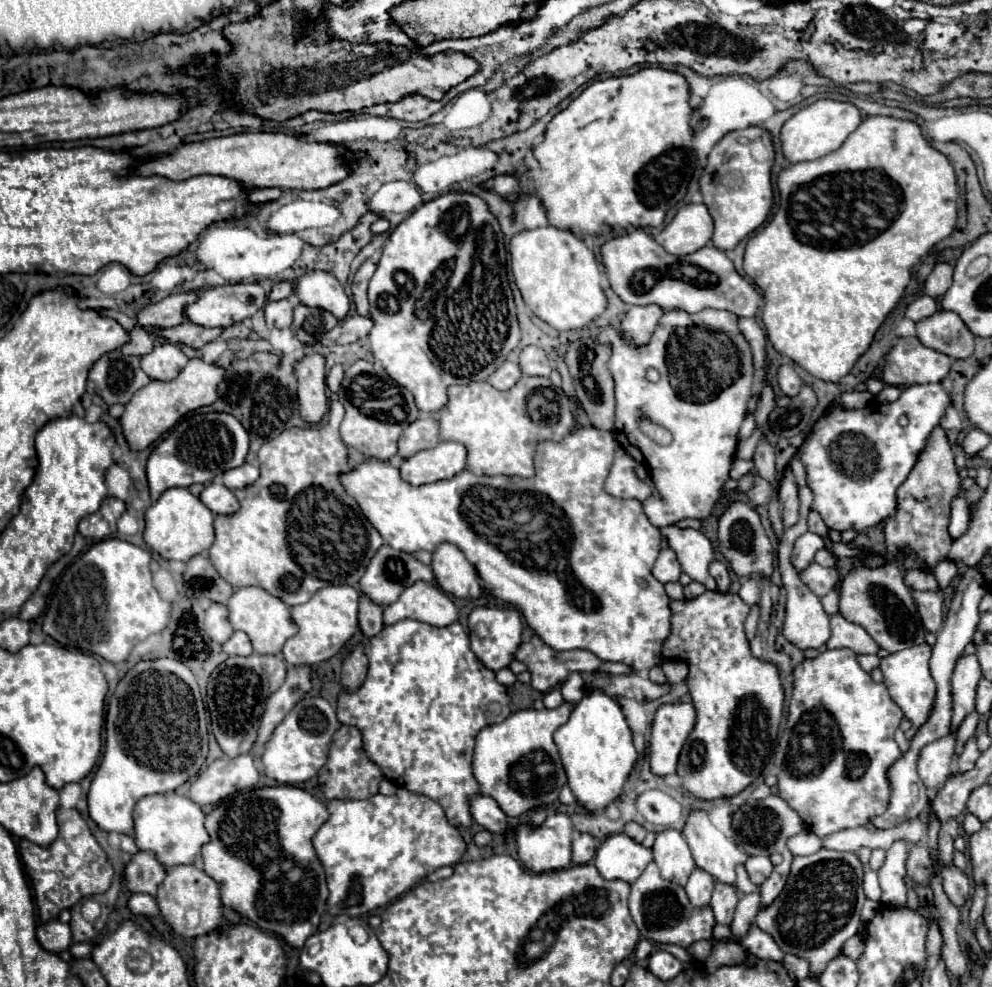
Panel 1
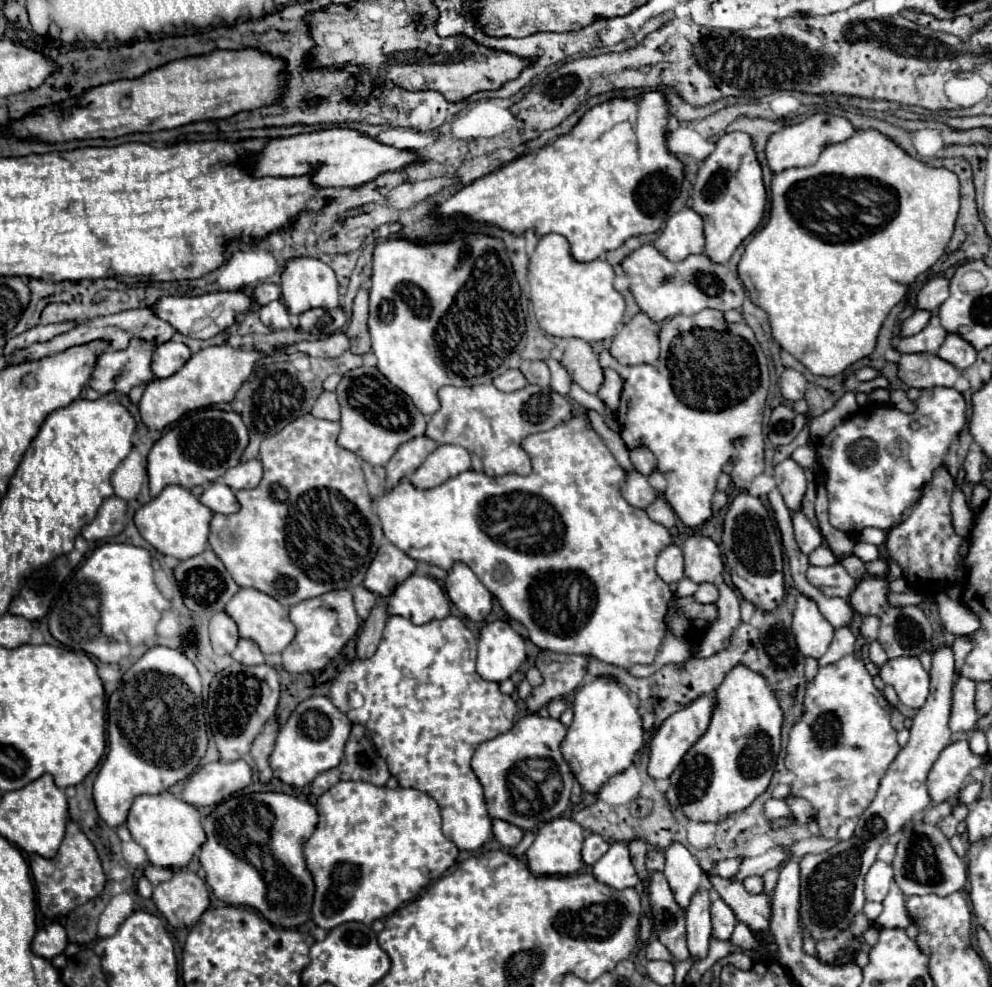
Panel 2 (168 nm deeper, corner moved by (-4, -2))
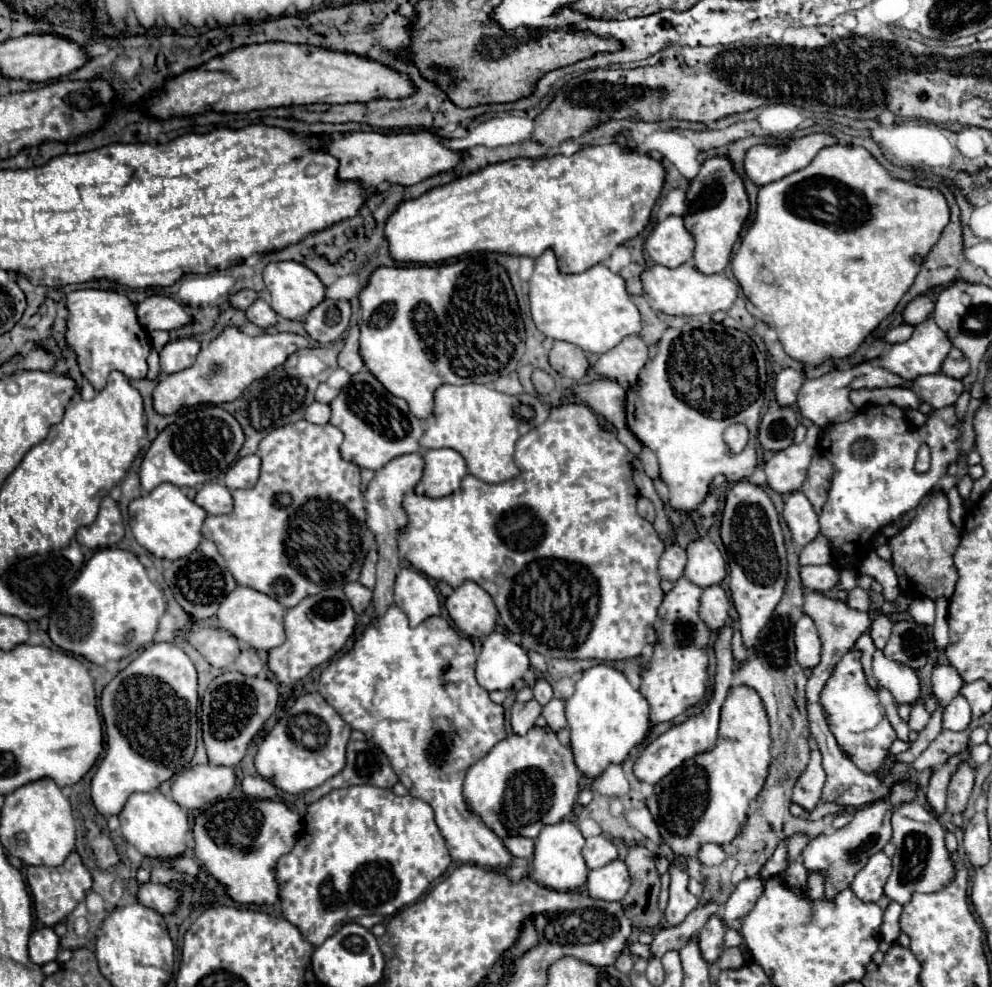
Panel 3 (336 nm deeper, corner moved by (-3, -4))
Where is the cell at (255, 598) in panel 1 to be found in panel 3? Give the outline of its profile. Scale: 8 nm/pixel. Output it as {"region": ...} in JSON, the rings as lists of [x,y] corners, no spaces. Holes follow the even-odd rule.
{"region":[[[237,586],[221,602],[217,618],[219,618],[219,626],[229,630],[243,644],[247,644],[247,646],[251,646],[255,650],[271,650],[271,648],[277,648],[277,646],[281,646],[285,642],[283,614],[285,614],[285,606],[281,606],[277,600],[273,600],[273,598],[253,590],[253,588]]]}

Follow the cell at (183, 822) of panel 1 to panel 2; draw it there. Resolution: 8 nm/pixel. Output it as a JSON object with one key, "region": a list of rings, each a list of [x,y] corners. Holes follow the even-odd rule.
{"region":[[[162,792],[156,796],[138,796],[128,812],[126,828],[132,838],[146,850],[148,860],[154,866],[162,868],[184,868],[196,854],[196,850],[206,842],[206,834],[202,830],[202,816],[198,810],[184,800],[172,796],[170,792]]]}

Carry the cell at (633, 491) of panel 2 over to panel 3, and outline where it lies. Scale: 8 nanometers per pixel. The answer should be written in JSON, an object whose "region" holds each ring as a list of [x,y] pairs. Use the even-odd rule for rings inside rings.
{"region":[[[639,496],[639,500],[637,500],[637,512],[639,512],[645,520],[649,520],[649,522],[655,520],[655,508],[653,508],[653,504],[651,504],[649,498]]]}

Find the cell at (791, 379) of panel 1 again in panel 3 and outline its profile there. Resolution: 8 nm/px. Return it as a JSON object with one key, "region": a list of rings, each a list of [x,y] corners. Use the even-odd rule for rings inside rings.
{"region":[[[785,368],[779,372],[777,380],[775,380],[775,396],[777,402],[781,406],[791,406],[797,400],[797,392],[801,390],[801,384],[805,382],[805,378],[793,370],[793,368]]]}

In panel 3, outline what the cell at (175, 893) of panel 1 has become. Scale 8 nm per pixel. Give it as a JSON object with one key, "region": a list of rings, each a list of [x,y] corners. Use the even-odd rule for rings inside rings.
{"region":[[[147,882],[147,884],[139,886],[139,902],[163,916],[175,912],[181,898],[183,898],[183,892],[173,886],[167,886],[167,884]]]}

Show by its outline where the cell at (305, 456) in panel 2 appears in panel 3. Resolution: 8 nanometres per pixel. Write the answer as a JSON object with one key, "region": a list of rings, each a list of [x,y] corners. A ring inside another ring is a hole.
{"region":[[[299,420],[273,430],[261,440],[257,450],[261,458],[259,482],[249,490],[233,490],[235,508],[231,514],[207,516],[203,538],[217,544],[217,550],[239,586],[257,588],[289,608],[299,604],[305,596],[313,596],[325,588],[343,588],[359,580],[365,556],[375,544],[375,534],[365,524],[367,512],[361,494],[359,466],[339,456],[341,442],[343,432],[333,424],[319,426]]]}

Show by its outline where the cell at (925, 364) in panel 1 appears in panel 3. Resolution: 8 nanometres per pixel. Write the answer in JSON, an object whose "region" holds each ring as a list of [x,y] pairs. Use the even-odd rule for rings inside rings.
{"region":[[[937,372],[937,374],[917,376],[913,380],[911,390],[919,400],[931,404],[933,408],[943,408],[957,402],[959,394],[963,392],[963,382],[957,378],[945,376],[943,372]]]}

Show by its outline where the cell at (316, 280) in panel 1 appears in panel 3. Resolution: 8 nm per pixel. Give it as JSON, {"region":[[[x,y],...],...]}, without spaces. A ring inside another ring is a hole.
{"region":[[[271,262],[263,272],[263,280],[267,290],[271,292],[273,310],[287,320],[303,318],[311,308],[315,308],[325,298],[325,284],[319,280],[315,272],[299,262]]]}

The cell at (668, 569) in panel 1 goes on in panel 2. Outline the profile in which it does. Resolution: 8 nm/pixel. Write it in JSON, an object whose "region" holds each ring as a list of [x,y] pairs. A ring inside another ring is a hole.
{"region":[[[666,546],[656,560],[656,572],[664,582],[678,582],[684,578],[684,556],[680,546]]]}

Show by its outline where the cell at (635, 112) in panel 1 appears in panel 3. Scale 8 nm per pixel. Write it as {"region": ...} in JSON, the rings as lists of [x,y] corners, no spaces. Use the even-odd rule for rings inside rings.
{"region":[[[623,140],[589,144],[577,150],[573,156],[555,154],[539,160],[507,160],[461,176],[445,186],[437,186],[425,192],[421,198],[403,202],[387,220],[385,236],[389,240],[391,256],[399,262],[433,264],[481,250],[537,258],[543,254],[543,250],[553,248],[559,270],[565,274],[577,274],[605,262],[619,244],[639,236],[645,230],[651,220],[651,210],[661,196],[663,182],[663,164],[649,154],[631,150]]]}

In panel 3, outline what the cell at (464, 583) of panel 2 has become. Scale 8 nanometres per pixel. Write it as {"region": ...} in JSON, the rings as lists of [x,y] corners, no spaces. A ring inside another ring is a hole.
{"region":[[[463,582],[445,600],[449,616],[469,636],[489,634],[495,628],[497,608],[491,596],[475,582]]]}

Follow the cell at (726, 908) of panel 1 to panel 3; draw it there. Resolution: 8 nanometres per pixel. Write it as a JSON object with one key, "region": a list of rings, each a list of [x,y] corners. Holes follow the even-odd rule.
{"region":[[[717,914],[711,916],[707,920],[707,924],[703,926],[703,930],[699,932],[699,946],[701,946],[701,952],[703,952],[703,958],[707,962],[715,962],[721,952],[723,952],[723,936],[727,932],[727,926],[723,922],[723,918],[719,918]]]}

